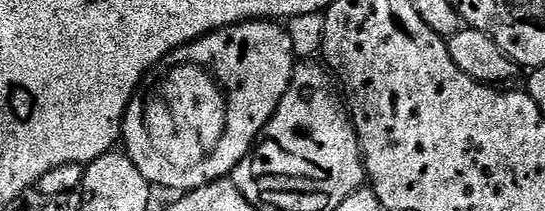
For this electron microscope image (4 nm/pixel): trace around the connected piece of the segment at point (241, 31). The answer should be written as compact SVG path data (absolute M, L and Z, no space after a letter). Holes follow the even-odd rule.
M272 20L241 22L238 26L215 30L213 34L199 38L196 42L189 42L186 46L178 47L174 53L164 57L164 67L155 75L157 76L156 83L148 91L147 89L143 91L144 98L143 94L137 96L128 105L122 127L122 146L124 142L123 149L128 159L136 165L138 172L142 172L142 176L146 176L146 180L153 187L161 186L164 190L176 190L175 192L197 190L206 184L218 181L219 178L229 177L236 169L236 165L252 151L260 133L274 116L282 96L286 96L286 88L292 79L292 70L297 64L298 59L292 53L287 29ZM180 66L184 66L188 74L196 74L200 69L209 70L224 85L224 90L228 93L228 103L224 106L224 119L221 120L220 127L217 128L216 135L212 139L208 139L200 131L204 126L203 100L190 99L185 110L183 104L180 103L184 98L183 92L180 91L184 86L183 80L180 79Z

